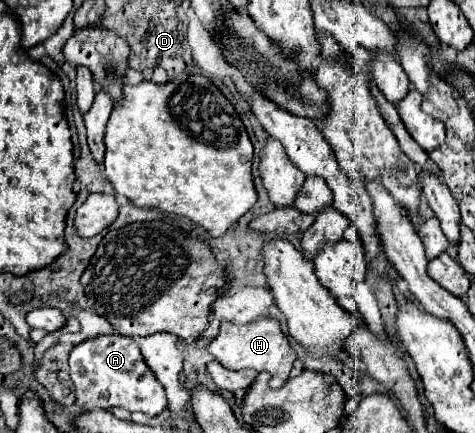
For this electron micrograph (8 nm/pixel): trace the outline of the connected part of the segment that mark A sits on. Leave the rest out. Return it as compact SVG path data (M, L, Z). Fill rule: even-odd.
M119 334L89 338L71 350L69 368L71 380L75 384L77 404L87 404L89 410L121 406L129 412L139 410L149 416L157 416L167 408L165 390L161 388L153 372L145 368L145 362L141 360L141 352L133 338Z

